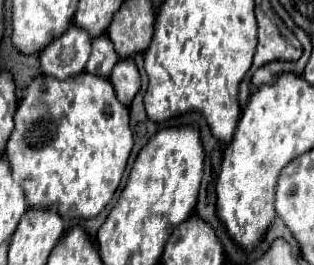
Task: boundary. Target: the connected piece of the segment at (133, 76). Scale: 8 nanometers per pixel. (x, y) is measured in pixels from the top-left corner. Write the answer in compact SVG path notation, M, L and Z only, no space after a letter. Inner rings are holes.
M131 58L119 60L115 64L109 80L111 80L111 84L115 88L115 94L117 94L117 98L123 106L129 106L131 100L135 98L135 94L141 88L141 78L139 78L139 72L137 72L135 62Z

